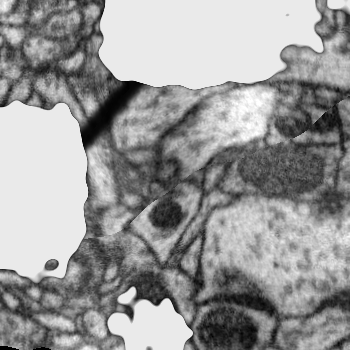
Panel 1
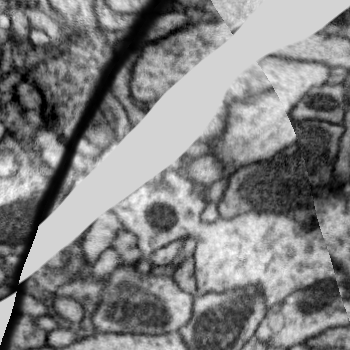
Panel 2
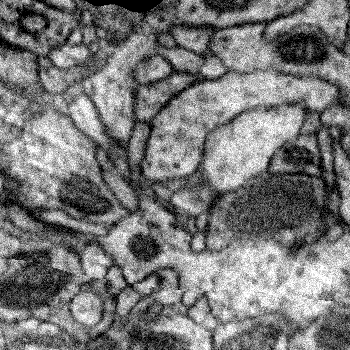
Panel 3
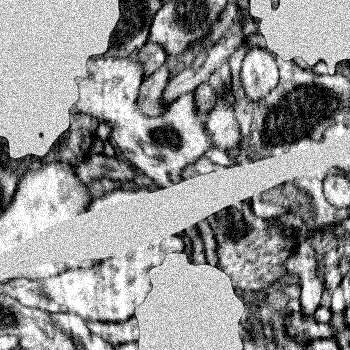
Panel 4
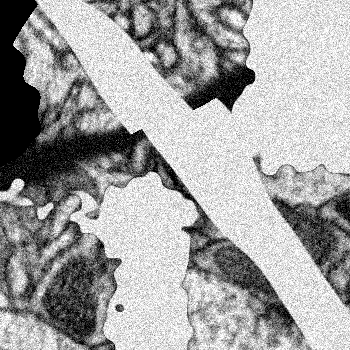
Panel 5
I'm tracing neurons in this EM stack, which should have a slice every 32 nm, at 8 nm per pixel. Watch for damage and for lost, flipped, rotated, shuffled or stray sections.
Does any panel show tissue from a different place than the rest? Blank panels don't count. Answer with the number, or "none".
none

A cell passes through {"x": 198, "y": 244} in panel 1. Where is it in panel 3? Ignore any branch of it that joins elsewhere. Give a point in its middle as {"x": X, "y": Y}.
{"x": 200, "y": 314}

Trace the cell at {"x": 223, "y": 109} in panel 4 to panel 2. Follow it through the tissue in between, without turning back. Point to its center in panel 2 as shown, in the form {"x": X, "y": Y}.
{"x": 104, "y": 226}

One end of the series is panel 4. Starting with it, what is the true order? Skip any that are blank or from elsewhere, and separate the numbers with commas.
4, 3, 2, 5, 1

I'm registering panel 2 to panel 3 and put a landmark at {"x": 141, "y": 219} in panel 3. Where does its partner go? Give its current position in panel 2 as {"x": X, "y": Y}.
{"x": 160, "y": 188}

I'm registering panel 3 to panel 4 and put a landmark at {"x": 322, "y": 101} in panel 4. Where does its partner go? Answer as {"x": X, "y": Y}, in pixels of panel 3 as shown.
{"x": 19, "y": 294}

